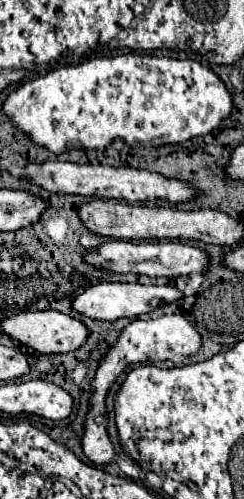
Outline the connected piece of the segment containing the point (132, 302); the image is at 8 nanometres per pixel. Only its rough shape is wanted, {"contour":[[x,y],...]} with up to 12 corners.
{"contour":[[98,283],[72,301],[90,319],[138,317],[182,293],[170,285]]}

